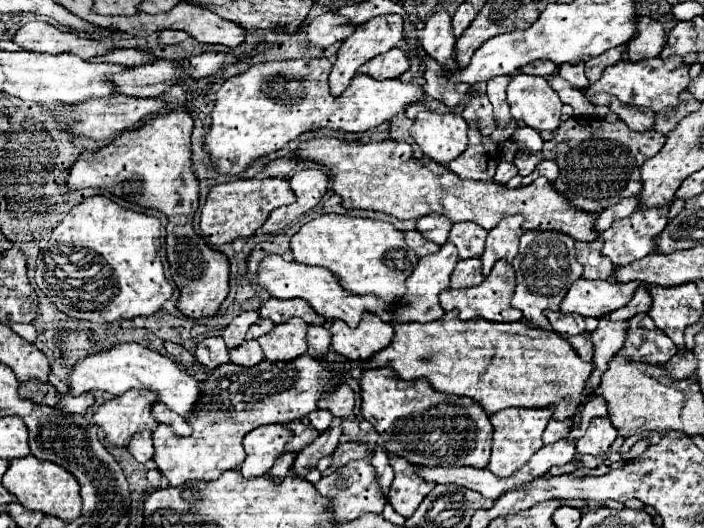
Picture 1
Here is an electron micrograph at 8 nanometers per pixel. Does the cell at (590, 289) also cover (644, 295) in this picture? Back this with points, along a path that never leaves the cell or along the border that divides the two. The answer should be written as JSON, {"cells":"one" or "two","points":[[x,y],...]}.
{"cells":"two","points":[[604,317],[618,311],[620,308],[626,307],[640,284]]}

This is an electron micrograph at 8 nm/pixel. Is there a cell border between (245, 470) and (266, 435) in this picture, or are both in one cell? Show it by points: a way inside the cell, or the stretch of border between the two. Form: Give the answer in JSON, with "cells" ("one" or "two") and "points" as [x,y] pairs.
{"cells":"one","points":[[253,464]]}

